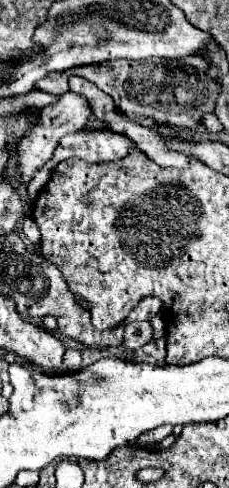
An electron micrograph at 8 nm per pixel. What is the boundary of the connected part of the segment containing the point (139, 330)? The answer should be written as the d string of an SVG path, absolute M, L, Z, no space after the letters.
M139 322L139 324L125 324L125 340L123 346L129 350L137 350L143 344L153 340L153 328L149 322Z

